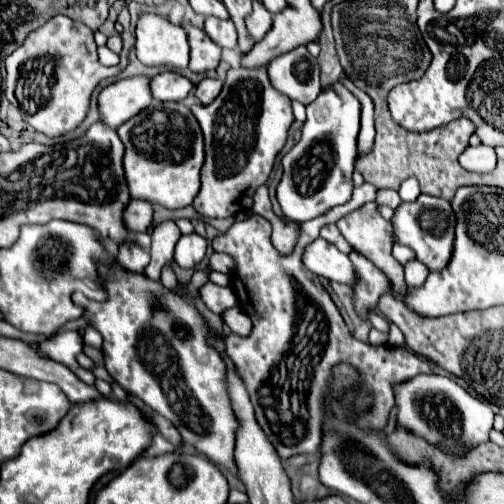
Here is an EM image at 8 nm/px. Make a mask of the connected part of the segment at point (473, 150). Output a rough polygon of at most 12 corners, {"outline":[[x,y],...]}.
{"outline":[[480,144],[469,146],[459,162],[471,172],[491,172],[495,150]]}

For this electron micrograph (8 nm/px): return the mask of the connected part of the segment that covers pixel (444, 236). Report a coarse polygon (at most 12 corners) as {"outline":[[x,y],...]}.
{"outline":[[421,194],[401,202],[395,244],[413,248],[429,270],[453,250],[455,216],[447,200]]}

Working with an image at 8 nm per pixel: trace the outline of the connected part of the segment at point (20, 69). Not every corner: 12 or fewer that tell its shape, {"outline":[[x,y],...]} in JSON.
{"outline":[[53,16],[7,58],[7,98],[45,136],[87,116],[119,66]]}

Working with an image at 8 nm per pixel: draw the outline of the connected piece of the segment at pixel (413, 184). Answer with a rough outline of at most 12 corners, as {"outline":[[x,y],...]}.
{"outline":[[407,178],[399,186],[401,200],[415,200],[419,196],[419,184]]}

